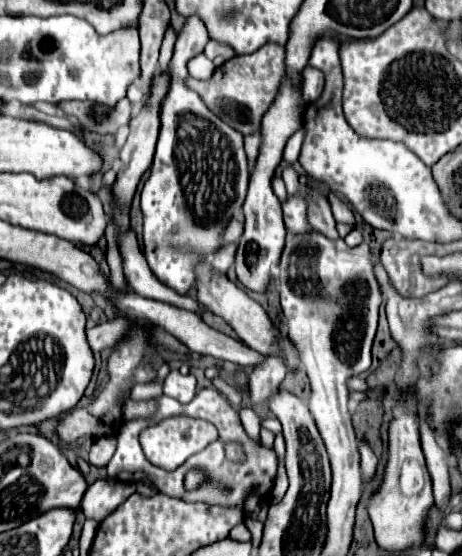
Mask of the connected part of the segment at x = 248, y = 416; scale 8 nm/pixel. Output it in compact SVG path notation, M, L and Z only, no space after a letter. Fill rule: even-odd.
M241 408L239 416L241 416L241 422L243 422L243 428L245 428L247 436L257 444L257 440L259 440L259 428L261 428L259 426L261 418L251 408Z

